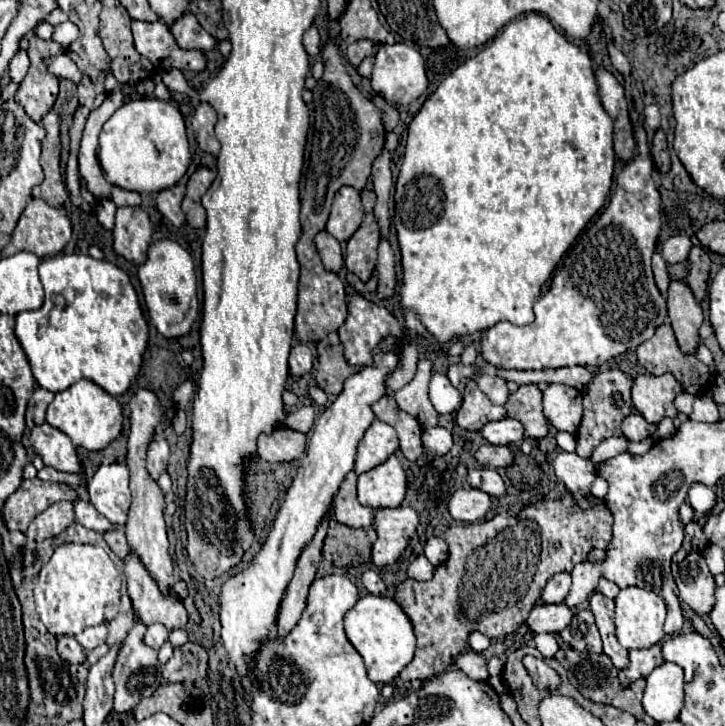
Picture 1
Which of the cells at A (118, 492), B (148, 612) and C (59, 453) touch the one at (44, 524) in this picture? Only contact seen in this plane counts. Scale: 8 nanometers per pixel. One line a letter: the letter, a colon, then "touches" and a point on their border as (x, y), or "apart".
A: apart
B: apart
C: apart

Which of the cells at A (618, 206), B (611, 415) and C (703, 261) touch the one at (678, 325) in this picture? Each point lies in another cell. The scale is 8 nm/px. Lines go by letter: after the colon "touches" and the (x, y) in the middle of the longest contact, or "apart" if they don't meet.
A: touches (666, 309)
B: apart
C: touches (692, 292)

